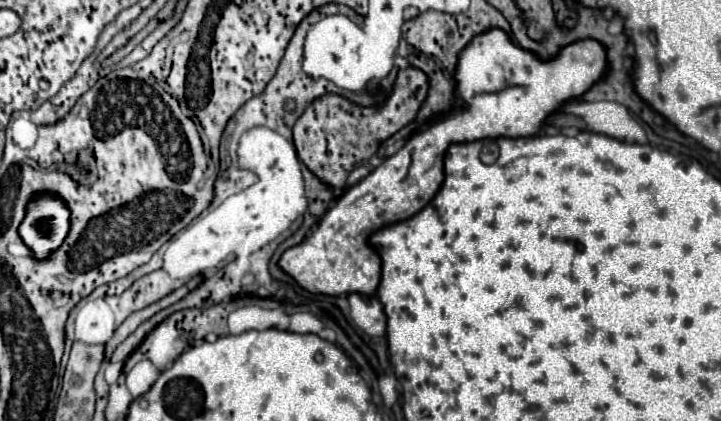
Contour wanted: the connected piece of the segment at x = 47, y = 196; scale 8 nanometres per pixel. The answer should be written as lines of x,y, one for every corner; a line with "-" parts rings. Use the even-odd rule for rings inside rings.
52,191
38,193
28,203
26,217
18,231
36,261
48,259
70,233
70,209
66,201
-
42,219
46,225
42,225

